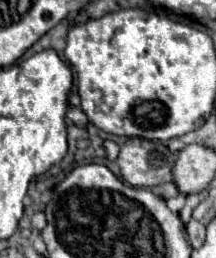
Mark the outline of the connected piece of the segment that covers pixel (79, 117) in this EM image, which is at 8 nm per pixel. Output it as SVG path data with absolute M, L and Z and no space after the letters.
M74 92L72 96L70 96L70 108L68 108L68 120L70 122L74 122L78 128L86 128L86 124L88 124L88 116L84 114L84 110L82 110L82 106L80 106L80 98L78 98L78 94Z

